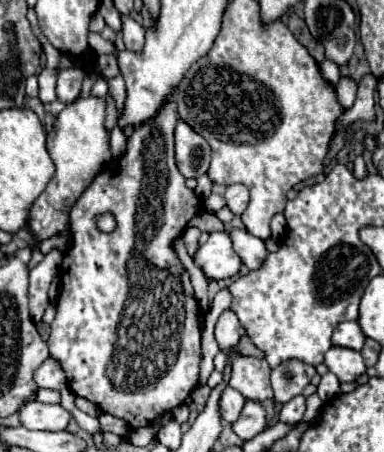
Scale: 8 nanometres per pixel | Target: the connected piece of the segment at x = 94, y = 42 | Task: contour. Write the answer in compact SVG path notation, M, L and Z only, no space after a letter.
M88 33L88 43L90 47L100 55L100 53L116 53L116 46L114 43L102 39L98 33Z

